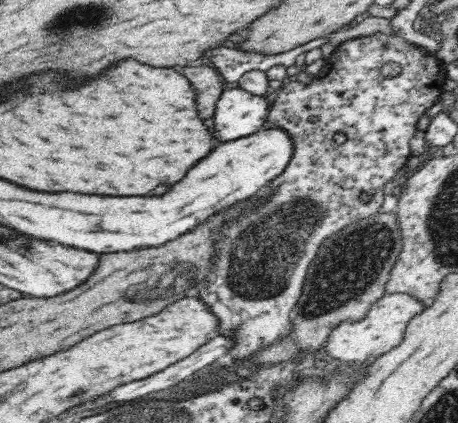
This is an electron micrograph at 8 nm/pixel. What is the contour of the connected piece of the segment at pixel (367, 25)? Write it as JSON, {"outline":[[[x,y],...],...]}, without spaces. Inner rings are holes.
{"outline":[[[369,16],[362,22],[354,23],[341,30],[332,32],[332,34],[327,35],[325,38],[336,48],[348,40],[354,40],[354,38],[364,37],[376,32],[384,33],[389,36],[396,35],[389,19]]]}

